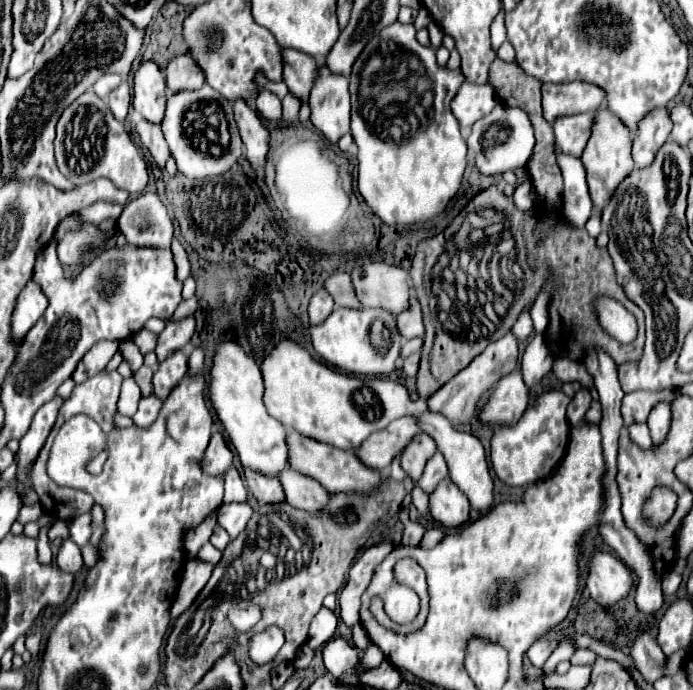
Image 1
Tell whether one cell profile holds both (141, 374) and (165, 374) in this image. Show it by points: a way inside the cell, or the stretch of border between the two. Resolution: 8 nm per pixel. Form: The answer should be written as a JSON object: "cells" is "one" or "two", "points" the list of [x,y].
{"cells":"two","points":[[152,394],[152,379],[155,373],[155,368]]}

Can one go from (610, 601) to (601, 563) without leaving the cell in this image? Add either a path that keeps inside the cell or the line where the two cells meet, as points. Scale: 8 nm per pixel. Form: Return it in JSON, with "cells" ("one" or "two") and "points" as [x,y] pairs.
{"cells":"one","points":[[608,582]]}

